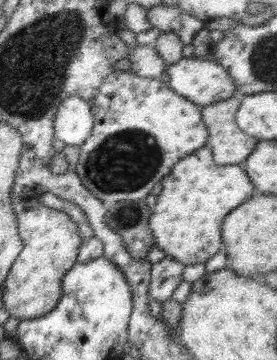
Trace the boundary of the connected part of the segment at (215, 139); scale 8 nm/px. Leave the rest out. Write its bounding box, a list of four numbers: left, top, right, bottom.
[200,96,258,166]

